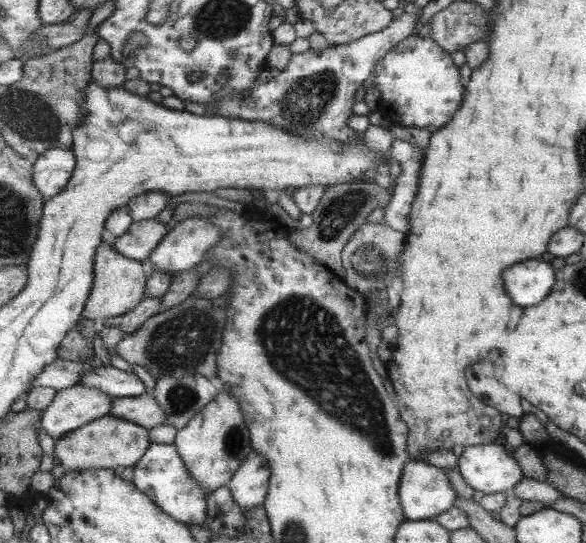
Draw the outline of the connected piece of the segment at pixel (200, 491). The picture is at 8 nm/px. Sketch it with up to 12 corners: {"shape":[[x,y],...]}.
{"shape":[[154,443],[132,482],[179,522],[200,525],[209,497],[175,445]]}

